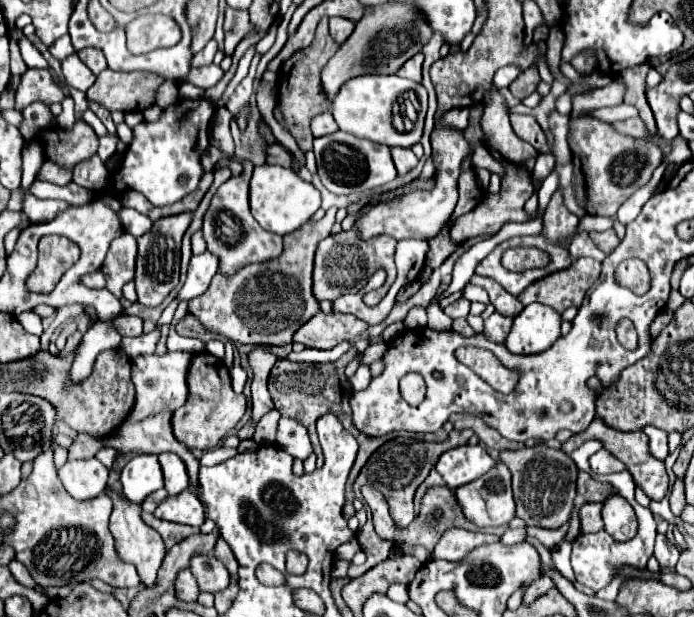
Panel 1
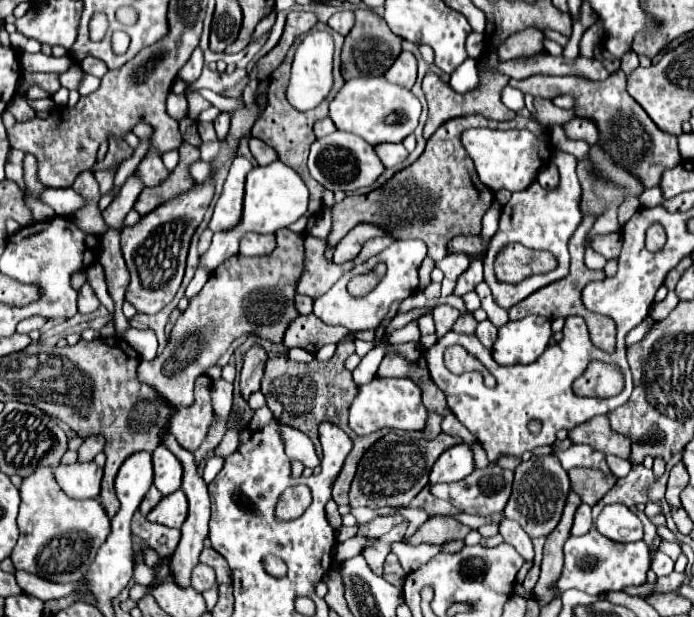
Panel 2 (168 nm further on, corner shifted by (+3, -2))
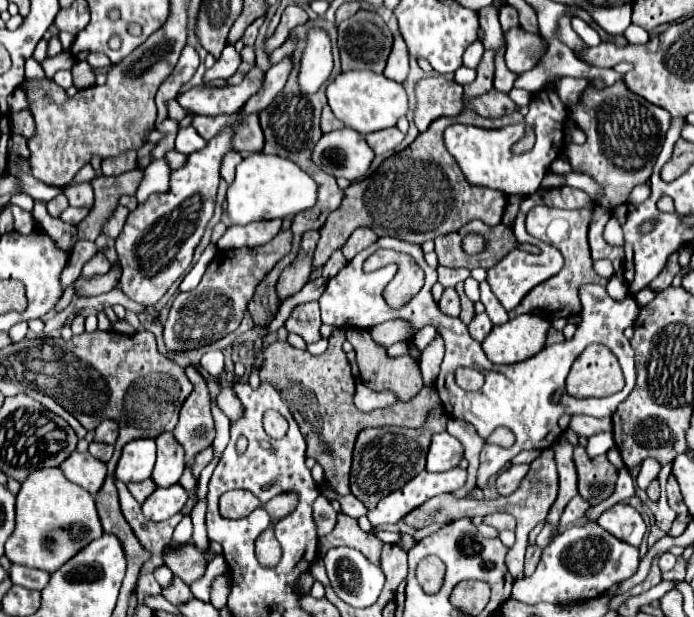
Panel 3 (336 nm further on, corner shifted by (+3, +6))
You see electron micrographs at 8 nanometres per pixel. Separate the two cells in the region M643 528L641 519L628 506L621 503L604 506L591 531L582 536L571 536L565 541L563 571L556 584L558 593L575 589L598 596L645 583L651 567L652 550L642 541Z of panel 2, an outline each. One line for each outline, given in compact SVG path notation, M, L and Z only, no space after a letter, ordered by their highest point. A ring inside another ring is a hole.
M621 503L604 506L594 521L594 528L609 541L618 543L642 541L644 536L641 519L633 510Z
M596 528L582 536L571 536L564 545L564 565L556 584L558 593L575 589L588 595L598 596L606 592L624 591L629 586L645 583L651 567L651 551L643 542L618 543L603 537Z

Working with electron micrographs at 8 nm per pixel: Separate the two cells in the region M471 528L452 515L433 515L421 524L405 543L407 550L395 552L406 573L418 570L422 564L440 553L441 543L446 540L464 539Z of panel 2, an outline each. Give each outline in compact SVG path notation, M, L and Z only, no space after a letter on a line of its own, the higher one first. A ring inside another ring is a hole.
M433 515L417 528L409 542L413 546L441 545L446 540L464 539L471 531L471 528L462 524L456 516Z
M409 541L405 543L407 550L403 552L395 552L398 556L400 564L406 573L418 570L422 564L427 563L429 559L440 553L441 545L420 544L420 546L413 546Z

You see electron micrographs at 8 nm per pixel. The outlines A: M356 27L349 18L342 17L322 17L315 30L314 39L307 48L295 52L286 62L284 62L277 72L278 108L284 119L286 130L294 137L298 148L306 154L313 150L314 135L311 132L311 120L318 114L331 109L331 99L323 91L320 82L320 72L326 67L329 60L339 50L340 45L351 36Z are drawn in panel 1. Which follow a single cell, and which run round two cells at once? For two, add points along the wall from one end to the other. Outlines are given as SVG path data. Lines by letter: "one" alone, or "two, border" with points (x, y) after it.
A: two, border (329, 18), (328, 31), (341, 44)

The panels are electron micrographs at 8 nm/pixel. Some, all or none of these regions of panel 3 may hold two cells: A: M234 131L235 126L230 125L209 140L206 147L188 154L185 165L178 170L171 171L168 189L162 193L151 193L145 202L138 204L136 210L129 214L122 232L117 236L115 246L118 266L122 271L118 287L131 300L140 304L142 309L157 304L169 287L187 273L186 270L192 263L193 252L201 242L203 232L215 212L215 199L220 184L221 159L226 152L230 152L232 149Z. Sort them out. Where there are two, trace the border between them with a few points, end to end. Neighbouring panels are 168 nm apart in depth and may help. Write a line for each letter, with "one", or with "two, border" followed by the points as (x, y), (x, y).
A: one

